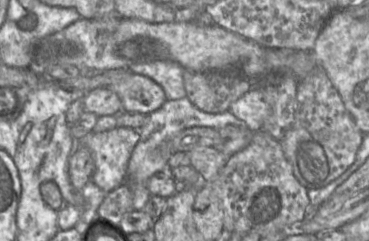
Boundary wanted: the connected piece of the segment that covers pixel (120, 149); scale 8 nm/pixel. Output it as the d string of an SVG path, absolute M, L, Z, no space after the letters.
M120 127L104 132L92 131L78 140L77 147L89 149L94 159L95 171L91 181L105 193L123 184L138 141L138 130Z

